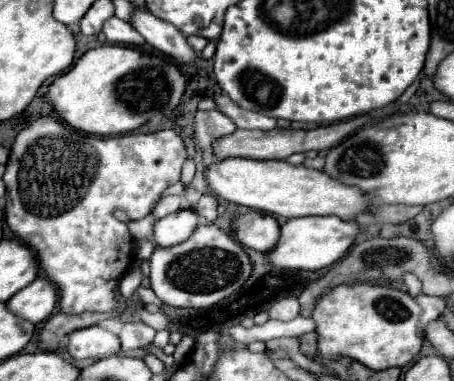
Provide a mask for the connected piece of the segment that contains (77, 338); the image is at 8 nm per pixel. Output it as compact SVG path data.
M89 326L85 330L77 330L69 334L69 344L67 344L67 352L73 358L107 358L113 354L121 352L121 342L119 336L105 330L103 326Z

